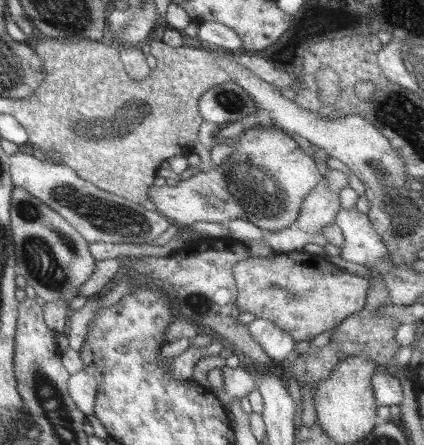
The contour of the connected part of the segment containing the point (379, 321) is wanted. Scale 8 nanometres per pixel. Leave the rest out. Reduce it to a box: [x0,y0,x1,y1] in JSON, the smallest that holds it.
[329,266,401,366]

